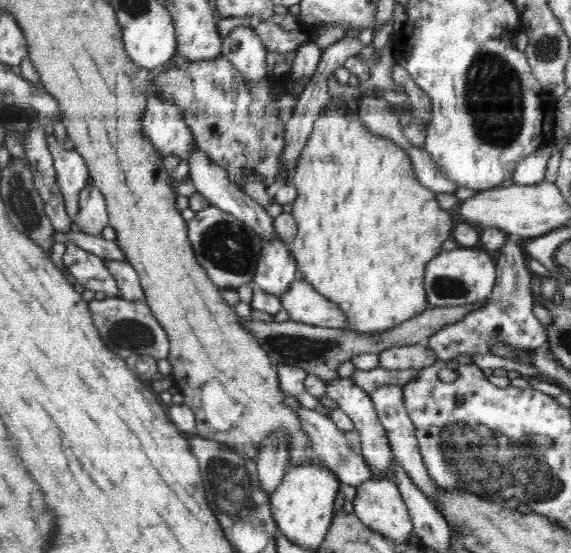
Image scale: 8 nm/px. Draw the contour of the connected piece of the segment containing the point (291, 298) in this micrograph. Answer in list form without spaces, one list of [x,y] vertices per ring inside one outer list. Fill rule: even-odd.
[[[304,280],[292,282],[290,290],[278,296],[289,318],[301,323],[330,328],[346,328],[348,319],[340,310],[338,304],[330,301],[324,295]]]

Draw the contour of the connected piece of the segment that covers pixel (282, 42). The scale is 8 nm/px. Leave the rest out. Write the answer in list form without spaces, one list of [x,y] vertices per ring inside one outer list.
[[[271,20],[260,21],[260,24],[255,26],[253,30],[268,51],[280,54],[296,51],[300,45],[307,42],[308,36],[310,36],[310,32],[304,26],[298,30],[286,32]]]

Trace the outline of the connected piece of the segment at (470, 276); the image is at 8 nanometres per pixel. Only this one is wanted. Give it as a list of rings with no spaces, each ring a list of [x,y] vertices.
[[[456,247],[439,252],[425,266],[425,291],[432,307],[462,306],[488,299],[495,285],[496,265],[481,247]]]

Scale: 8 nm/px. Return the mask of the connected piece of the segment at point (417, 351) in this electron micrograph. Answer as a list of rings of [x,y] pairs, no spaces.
[[[425,343],[394,346],[382,351],[379,355],[379,367],[389,372],[395,370],[420,369],[432,366],[438,358]]]

